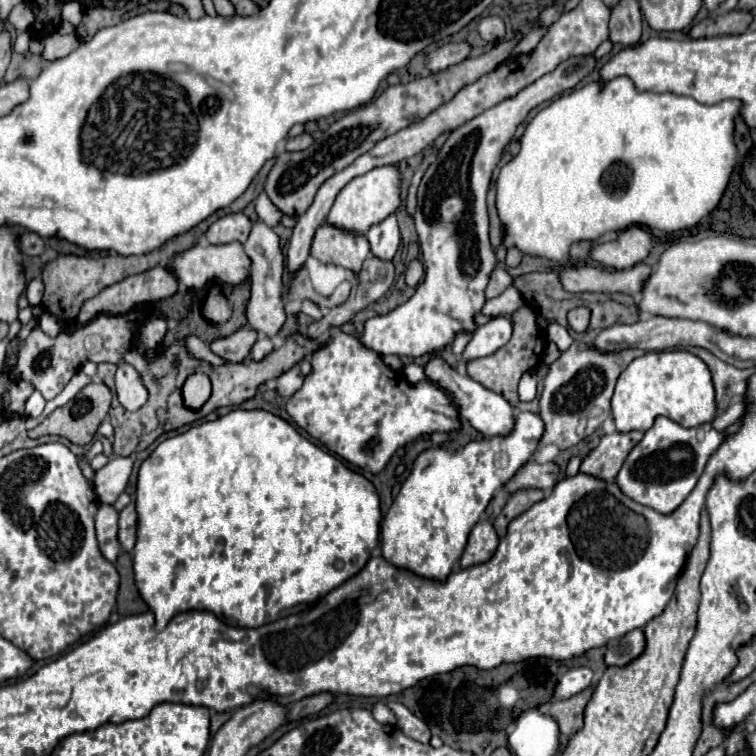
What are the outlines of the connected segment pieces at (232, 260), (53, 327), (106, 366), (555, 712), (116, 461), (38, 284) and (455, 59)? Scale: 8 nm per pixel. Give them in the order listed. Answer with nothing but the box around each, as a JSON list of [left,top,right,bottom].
[[166,241,250,289],[38,313,62,337],[98,363,116,395],[548,685,594,735],[94,457,132,503],[26,277,44,305],[424,41,470,73]]

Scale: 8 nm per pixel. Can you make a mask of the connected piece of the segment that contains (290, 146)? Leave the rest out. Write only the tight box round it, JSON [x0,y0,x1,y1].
[286,133,314,151]

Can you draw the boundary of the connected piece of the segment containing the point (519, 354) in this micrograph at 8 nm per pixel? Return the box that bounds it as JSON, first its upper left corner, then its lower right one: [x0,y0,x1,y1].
[466,305,540,405]

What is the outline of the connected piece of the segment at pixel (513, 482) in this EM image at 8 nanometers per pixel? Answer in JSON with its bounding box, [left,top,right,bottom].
[506,461,560,493]

